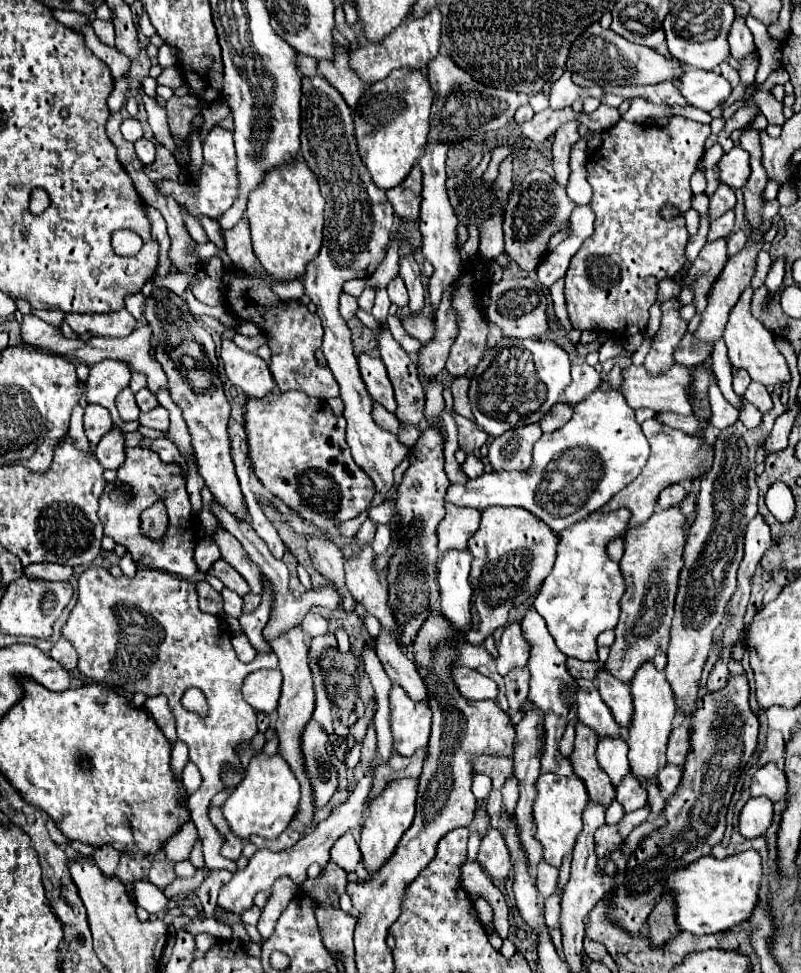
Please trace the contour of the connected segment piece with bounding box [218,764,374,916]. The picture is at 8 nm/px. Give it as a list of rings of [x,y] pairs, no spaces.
[[[370,764],[370,768],[368,768],[368,772],[364,774],[364,778],[358,780],[358,784],[356,784],[354,792],[350,794],[348,802],[340,804],[340,806],[332,812],[332,816],[328,816],[324,822],[320,822],[320,824],[316,826],[316,830],[314,830],[312,834],[302,836],[296,846],[292,846],[290,850],[284,850],[284,852],[258,850],[258,852],[250,858],[248,866],[246,866],[244,870],[238,870],[238,872],[232,876],[232,880],[230,880],[226,886],[222,886],[220,896],[218,896],[218,906],[220,906],[222,910],[226,910],[226,912],[232,912],[232,914],[238,914],[238,916],[240,916],[244,910],[248,910],[248,908],[254,904],[256,892],[260,892],[260,890],[266,890],[266,892],[268,892],[268,890],[272,888],[272,882],[276,882],[276,878],[288,876],[288,878],[292,878],[292,882],[296,882],[298,886],[302,886],[302,884],[308,880],[306,870],[308,870],[308,866],[310,866],[312,862],[318,862],[318,864],[324,868],[324,866],[328,864],[328,860],[330,860],[330,848],[334,846],[334,842],[336,842],[344,832],[362,826],[364,812],[366,812],[366,808],[368,808],[370,790],[372,790],[372,770],[374,770],[374,764]]]

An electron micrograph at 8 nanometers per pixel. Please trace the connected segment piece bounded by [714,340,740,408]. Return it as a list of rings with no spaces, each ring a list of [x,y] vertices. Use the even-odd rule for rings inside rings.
[[[718,340],[716,352],[714,352],[714,374],[716,374],[718,386],[720,386],[722,394],[724,394],[724,398],[730,400],[730,402],[738,408],[738,406],[740,406],[740,404],[738,404],[738,402],[740,402],[740,396],[734,394],[734,390],[732,390],[732,378],[730,378],[732,366],[728,364],[726,358],[728,358],[728,356],[726,356],[726,344],[724,344],[724,340]]]

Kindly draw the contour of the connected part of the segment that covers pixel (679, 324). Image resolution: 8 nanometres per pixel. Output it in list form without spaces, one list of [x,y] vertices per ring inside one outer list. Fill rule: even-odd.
[[[676,298],[662,304],[662,324],[660,330],[656,332],[652,350],[646,356],[646,368],[652,374],[664,372],[674,364],[672,352],[686,334],[686,322],[678,316],[678,310],[680,304]]]

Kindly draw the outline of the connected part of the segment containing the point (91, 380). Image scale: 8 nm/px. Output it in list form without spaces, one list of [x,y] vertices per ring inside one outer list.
[[[104,360],[96,366],[92,366],[90,376],[84,382],[88,404],[100,404],[106,410],[110,410],[114,425],[124,433],[137,431],[140,426],[138,421],[124,422],[118,416],[118,410],[114,404],[114,398],[128,386],[128,382],[130,382],[128,366],[124,362],[116,362],[116,360]]]

